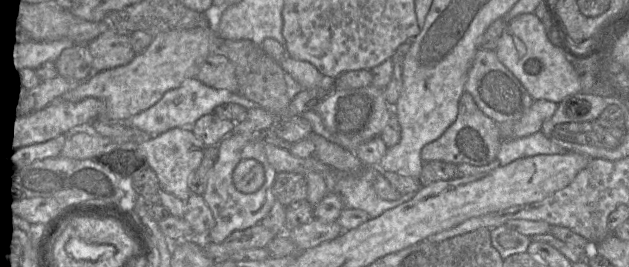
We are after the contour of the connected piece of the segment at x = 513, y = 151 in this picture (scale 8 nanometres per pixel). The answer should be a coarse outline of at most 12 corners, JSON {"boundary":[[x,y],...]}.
{"boundary":[[540,130],[502,140],[497,159],[504,166],[541,154],[567,150]]}

